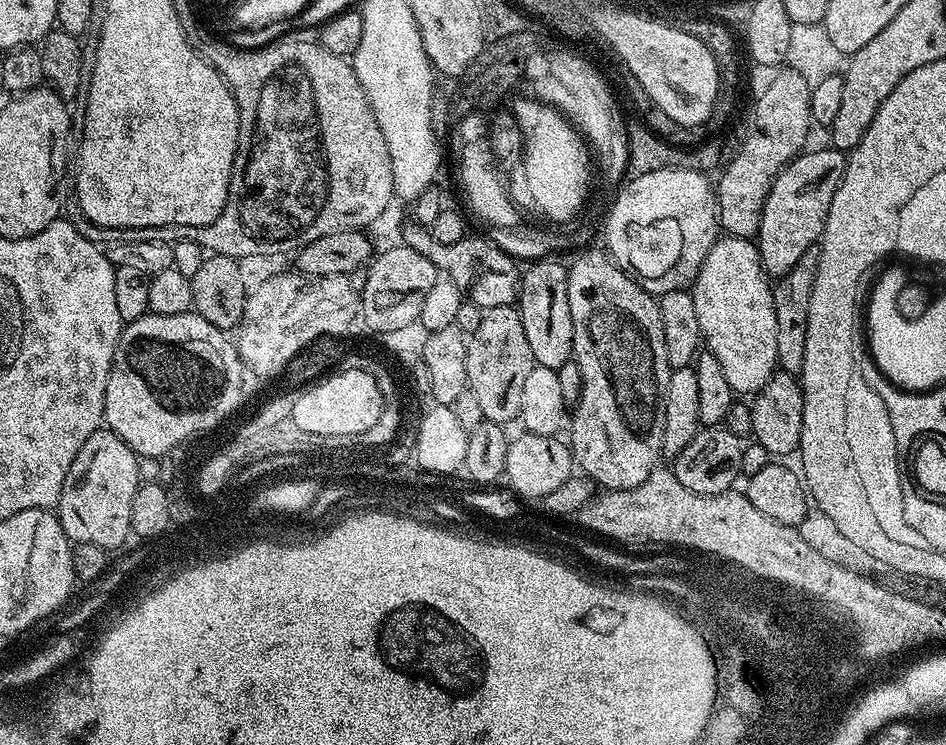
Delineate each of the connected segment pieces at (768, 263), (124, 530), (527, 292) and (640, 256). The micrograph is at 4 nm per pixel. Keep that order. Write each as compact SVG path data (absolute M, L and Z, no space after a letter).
M838 148L805 150L781 170L774 186L770 186L758 233L760 261L769 277L784 276L806 250L817 247L830 214L830 202L834 202L834 190L844 177L845 163L845 153Z
M102 426L82 445L82 450L74 457L74 463L70 465L70 471L66 473L66 482L62 482L62 494L58 505L58 515L62 530L67 534L69 541L76 544L89 544L105 550L120 548L127 542L128 536L133 535L130 522L130 509L134 506L134 494L140 489L142 481L138 474L138 457L136 451L118 434L114 434L111 428Z
M544 258L533 268L524 268L520 278L518 307L522 318L522 330L526 330L526 342L530 342L530 354L536 364L547 368L561 368L573 359L572 339L574 326L570 318L568 297L568 268L555 264L555 259Z
M681 168L654 170L650 174L631 177L616 193L603 221L603 230L604 240L608 243L607 255L645 290L659 294L679 288L687 289L695 280L706 254L710 254L718 239L713 181L705 173Z

